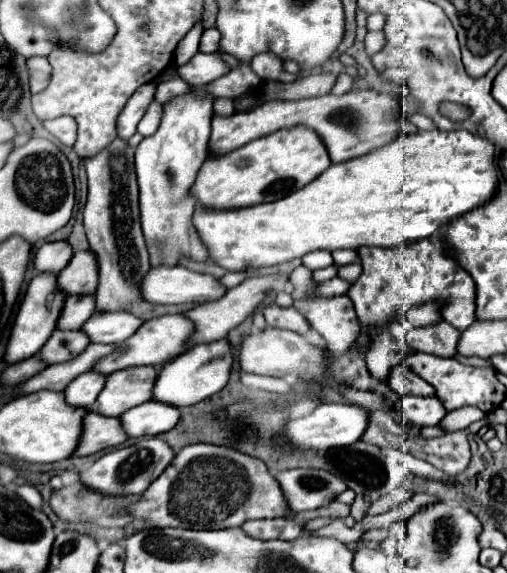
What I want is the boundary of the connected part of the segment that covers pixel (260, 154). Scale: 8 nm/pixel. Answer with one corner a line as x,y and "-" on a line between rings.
297,126
291,130
279,130
221,158
207,158
191,188
191,196
197,198
199,206
209,210
235,210
275,202
315,180
329,168
329,164
331,158
325,144
311,128

